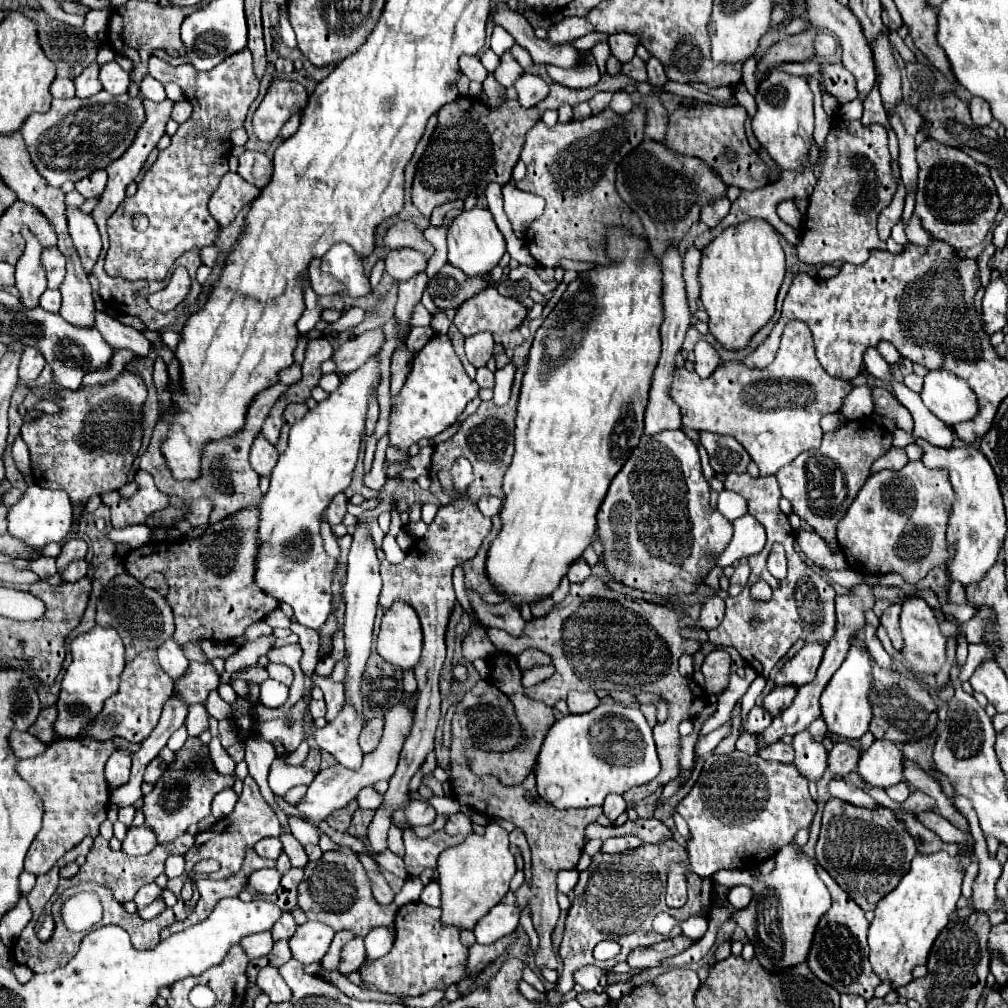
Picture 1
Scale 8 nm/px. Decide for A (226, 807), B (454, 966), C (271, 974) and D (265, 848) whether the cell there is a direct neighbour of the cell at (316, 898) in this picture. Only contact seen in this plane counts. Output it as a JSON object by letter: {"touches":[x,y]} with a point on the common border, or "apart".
{"A":"apart","B":{"touches":[395,915]},"C":"apart","D":"apart"}

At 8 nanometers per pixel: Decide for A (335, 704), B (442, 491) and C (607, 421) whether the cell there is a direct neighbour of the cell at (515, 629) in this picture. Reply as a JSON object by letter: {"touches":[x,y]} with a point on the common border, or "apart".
{"A":"apart","B":"apart","C":{"touches":[512,604]}}

